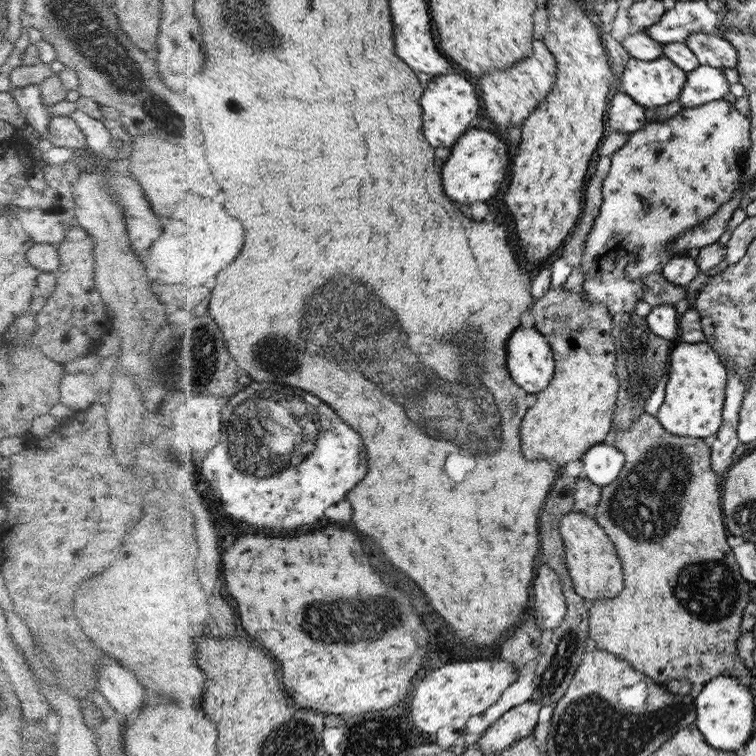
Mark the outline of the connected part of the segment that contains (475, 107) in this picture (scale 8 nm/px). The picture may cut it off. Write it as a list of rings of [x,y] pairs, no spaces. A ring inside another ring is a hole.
[[[446,74],[446,76],[433,76],[430,86],[424,94],[424,106],[426,106],[426,138],[430,138],[430,146],[434,148],[452,148],[468,130],[470,122],[474,120],[476,112],[480,110],[480,100],[476,88],[458,74]]]

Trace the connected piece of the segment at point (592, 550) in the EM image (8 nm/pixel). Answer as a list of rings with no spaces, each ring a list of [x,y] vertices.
[[[571,511],[558,521],[558,525],[565,546],[565,563],[575,592],[589,604],[603,597],[618,596],[624,588],[624,582],[622,582],[624,567],[621,565],[620,556],[612,539],[595,518]]]

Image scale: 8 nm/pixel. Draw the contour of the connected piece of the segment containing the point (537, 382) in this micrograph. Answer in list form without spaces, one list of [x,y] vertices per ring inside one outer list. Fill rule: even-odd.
[[[535,327],[514,330],[508,340],[508,369],[514,383],[531,396],[548,388],[557,367],[545,335]]]

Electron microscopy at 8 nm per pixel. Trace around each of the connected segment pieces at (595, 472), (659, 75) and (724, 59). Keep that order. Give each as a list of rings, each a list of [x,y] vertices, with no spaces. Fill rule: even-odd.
[[[594,445],[581,458],[587,479],[596,486],[608,486],[625,466],[625,454],[614,446]]]
[[[664,55],[656,60],[630,57],[621,77],[624,92],[647,109],[674,102],[686,84],[687,71]]]
[[[696,32],[686,38],[686,46],[692,49],[693,55],[702,66],[711,66],[722,70],[723,68],[736,68],[737,50],[733,44],[721,37]]]

